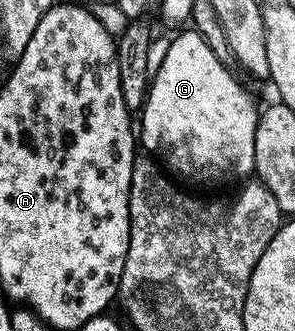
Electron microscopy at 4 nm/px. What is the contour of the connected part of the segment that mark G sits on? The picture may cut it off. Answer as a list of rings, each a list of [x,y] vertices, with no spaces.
[[[186,28],[175,34],[178,35],[170,38],[168,56],[164,56],[160,72],[152,76],[146,105],[140,111],[141,149],[143,146],[147,155],[161,160],[171,175],[179,174],[190,182],[203,182],[206,186],[214,186],[217,182],[234,182],[237,178],[249,179],[254,174],[254,145],[259,107],[254,107],[249,92],[230,75],[231,67],[221,62],[216,52],[212,52],[212,48],[204,44],[197,30]]]

